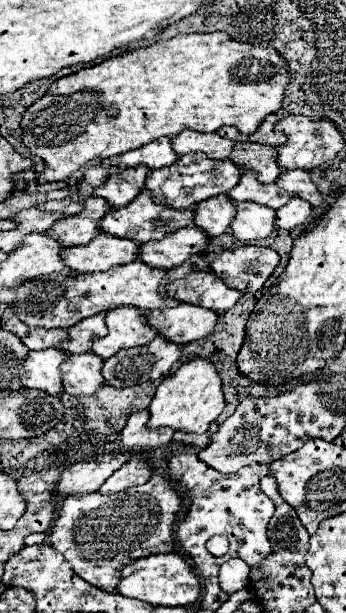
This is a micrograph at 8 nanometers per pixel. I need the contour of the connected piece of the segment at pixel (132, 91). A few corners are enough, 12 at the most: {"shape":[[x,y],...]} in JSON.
{"shape":[[181,34],[55,80],[23,144],[67,180],[185,128],[251,134],[291,74]]}

